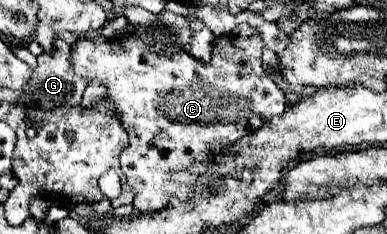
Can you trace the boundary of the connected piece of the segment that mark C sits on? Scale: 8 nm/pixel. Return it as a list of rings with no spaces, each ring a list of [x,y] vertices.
[[[255,34],[251,38],[239,38],[239,36],[223,36],[223,38],[217,38],[215,40],[215,48],[211,52],[211,62],[205,64],[197,58],[193,58],[189,52],[185,52],[183,48],[167,48],[167,50],[153,50],[151,46],[145,46],[141,40],[133,38],[133,36],[117,36],[117,38],[111,38],[111,40],[87,40],[87,38],[81,38],[75,48],[73,48],[73,54],[71,54],[71,64],[73,64],[73,70],[75,74],[79,76],[87,76],[89,80],[95,80],[95,82],[101,82],[107,86],[107,96],[115,102],[115,110],[117,110],[117,118],[123,122],[125,130],[129,132],[129,146],[121,152],[121,170],[123,174],[127,176],[127,182],[131,184],[133,192],[135,192],[135,198],[133,198],[133,208],[135,212],[139,214],[151,214],[153,210],[163,210],[171,198],[177,197],[182,202],[187,202],[194,197],[193,186],[196,183],[197,172],[203,172],[203,168],[207,168],[211,164],[211,158],[215,158],[215,154],[235,154],[233,152],[233,146],[239,138],[247,136],[247,134],[253,134],[255,130],[259,130],[263,126],[263,122],[267,122],[269,118],[273,116],[279,116],[285,112],[287,108],[287,98],[283,94],[283,90],[265,74],[263,66],[261,66],[261,52],[263,52],[263,38],[261,34]]]

